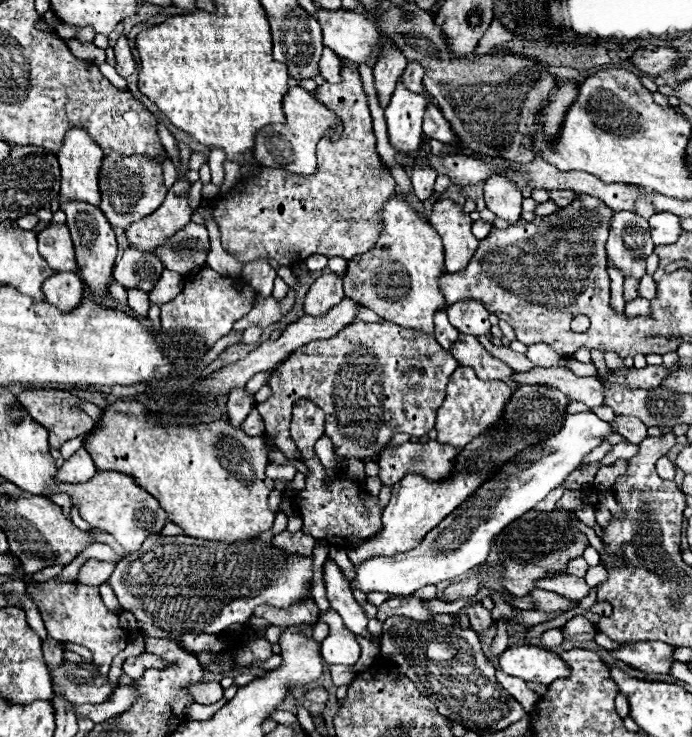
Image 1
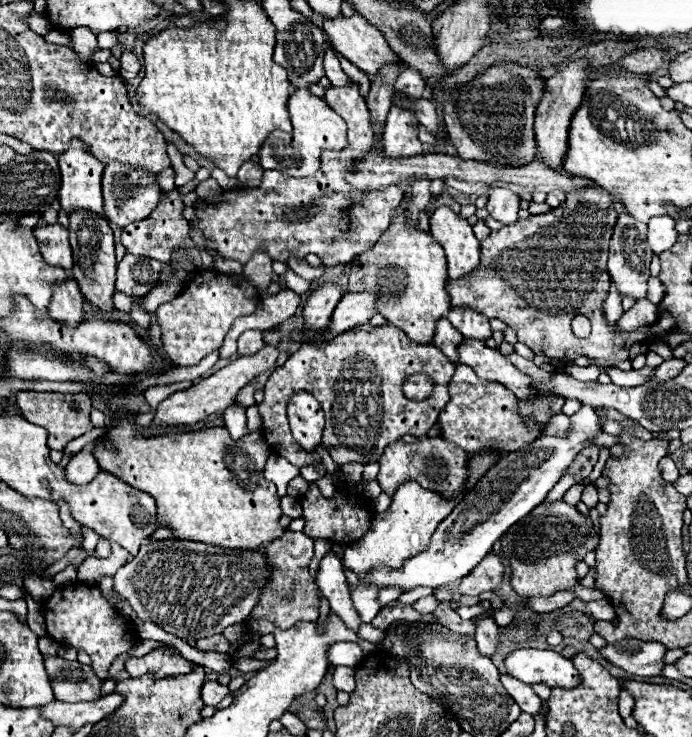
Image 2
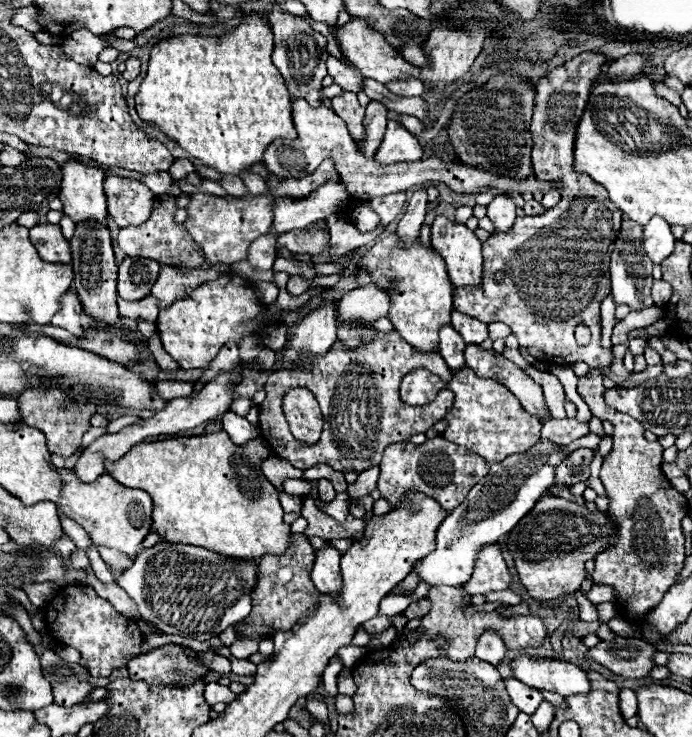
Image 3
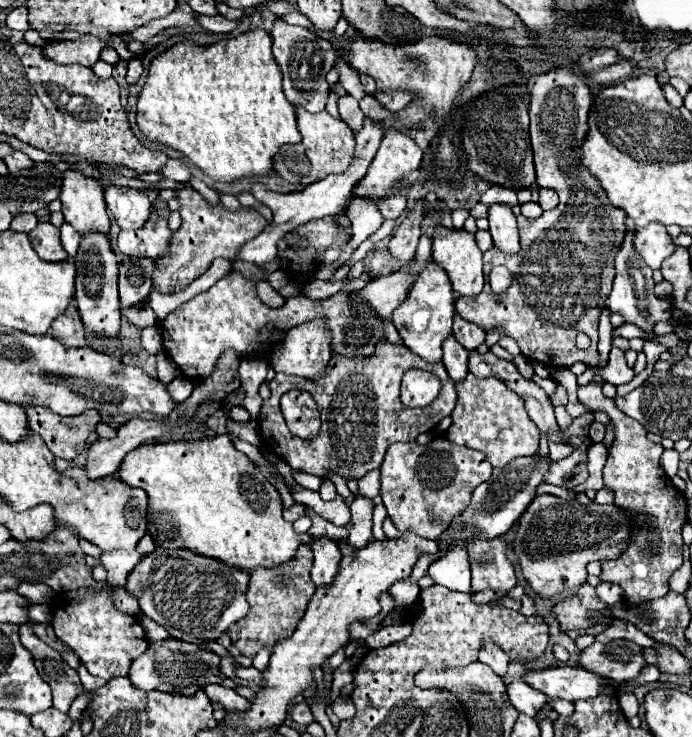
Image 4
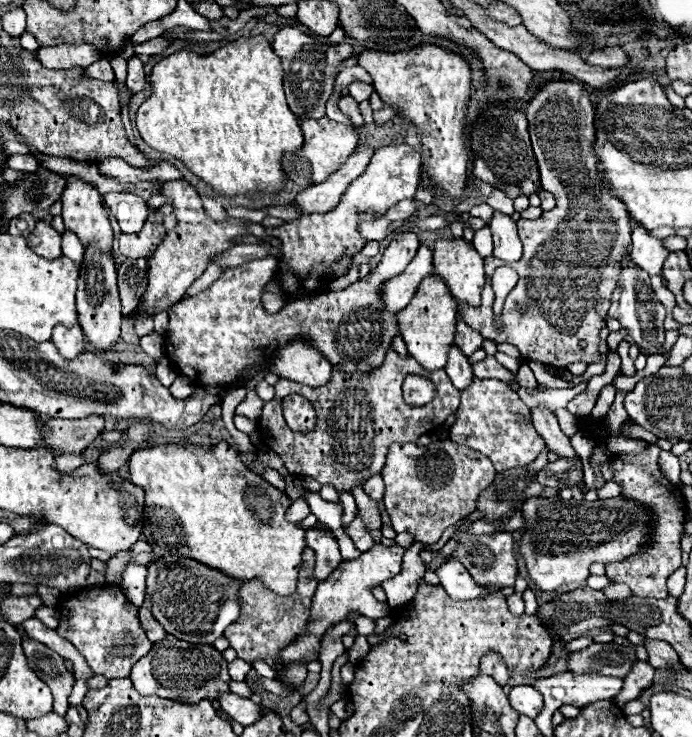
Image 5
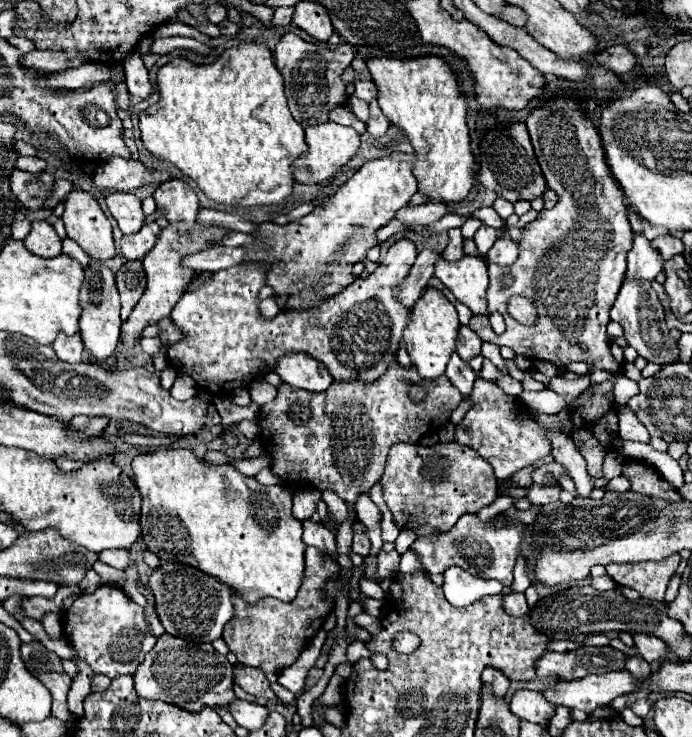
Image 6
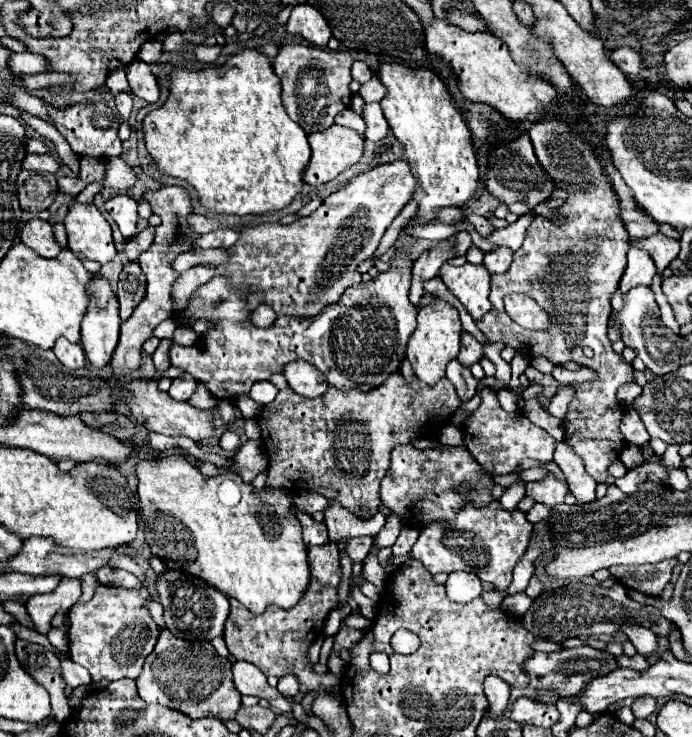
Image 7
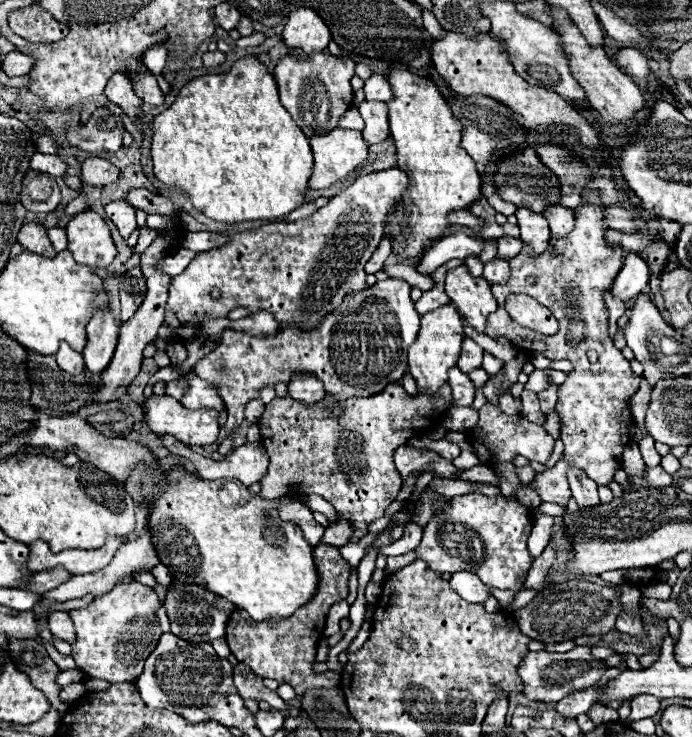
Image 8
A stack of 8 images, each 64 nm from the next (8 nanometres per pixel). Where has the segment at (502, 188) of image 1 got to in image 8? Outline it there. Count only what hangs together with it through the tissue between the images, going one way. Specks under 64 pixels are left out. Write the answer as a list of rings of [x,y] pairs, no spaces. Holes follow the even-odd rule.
[[[490,260],[484,266],[484,280],[494,286],[494,284],[506,284],[510,278],[510,268],[508,262],[500,262],[500,260]]]

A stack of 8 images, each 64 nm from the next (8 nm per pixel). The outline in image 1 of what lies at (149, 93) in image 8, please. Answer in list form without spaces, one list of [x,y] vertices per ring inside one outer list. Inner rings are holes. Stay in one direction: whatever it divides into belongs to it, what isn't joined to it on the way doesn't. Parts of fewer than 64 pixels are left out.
[[[118,38],[114,52],[116,52],[116,72],[124,78],[134,74],[136,72],[136,60],[132,56],[132,50],[130,50],[126,38]]]

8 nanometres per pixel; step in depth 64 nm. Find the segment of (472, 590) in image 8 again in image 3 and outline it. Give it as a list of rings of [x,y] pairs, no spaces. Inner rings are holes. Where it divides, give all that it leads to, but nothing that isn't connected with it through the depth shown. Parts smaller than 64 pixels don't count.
[[[540,440],[534,448],[530,448],[524,454],[516,454],[516,456],[508,456],[508,460],[500,462],[500,464],[492,464],[490,474],[480,480],[466,496],[464,504],[460,504],[460,508],[456,508],[450,516],[444,518],[444,522],[440,524],[438,532],[436,532],[436,550],[430,552],[428,556],[420,558],[412,570],[418,572],[420,580],[428,582],[430,586],[454,586],[460,588],[464,586],[470,576],[472,576],[472,568],[478,556],[478,550],[484,544],[494,544],[498,542],[500,536],[508,534],[536,504],[536,500],[540,500],[548,486],[554,484],[554,468],[564,460],[564,456],[560,456],[560,452],[554,448],[554,444],[550,440]]]

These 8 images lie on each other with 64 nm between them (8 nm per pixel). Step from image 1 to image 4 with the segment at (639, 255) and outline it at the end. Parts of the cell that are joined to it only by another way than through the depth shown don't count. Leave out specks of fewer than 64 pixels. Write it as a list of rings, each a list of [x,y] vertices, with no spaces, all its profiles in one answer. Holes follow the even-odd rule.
[[[628,230],[622,248],[616,254],[616,262],[614,262],[616,264],[616,278],[614,278],[612,294],[608,296],[608,308],[612,314],[620,314],[626,324],[638,326],[640,330],[644,330],[648,334],[650,340],[656,340],[658,334],[654,334],[654,324],[660,320],[668,320],[672,306],[670,306],[670,302],[654,296],[652,270],[640,260],[640,256],[636,256],[636,248],[634,248],[632,240],[634,240],[634,232]]]

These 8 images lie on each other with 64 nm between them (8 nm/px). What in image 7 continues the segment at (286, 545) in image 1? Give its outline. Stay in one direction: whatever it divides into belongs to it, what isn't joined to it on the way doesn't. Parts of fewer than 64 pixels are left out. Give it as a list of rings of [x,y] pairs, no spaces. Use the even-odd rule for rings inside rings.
[[[324,544],[324,546],[312,546],[308,550],[310,560],[310,588],[306,590],[304,598],[296,604],[296,608],[280,610],[280,608],[268,608],[262,616],[252,616],[238,600],[230,600],[230,616],[226,620],[224,640],[232,656],[236,660],[244,660],[260,668],[266,676],[284,678],[288,674],[294,674],[300,682],[300,692],[308,694],[312,690],[330,690],[340,682],[334,674],[316,674],[312,670],[312,664],[308,662],[308,650],[314,644],[314,640],[324,630],[324,620],[328,612],[338,604],[338,586],[342,582],[342,568],[340,568],[340,552],[336,544]]]

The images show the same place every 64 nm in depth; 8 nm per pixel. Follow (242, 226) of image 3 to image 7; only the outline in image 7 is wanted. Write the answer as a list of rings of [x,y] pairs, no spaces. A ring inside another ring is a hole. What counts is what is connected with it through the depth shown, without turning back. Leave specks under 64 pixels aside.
[[[166,186],[166,188],[160,188],[160,190],[150,190],[150,192],[144,192],[140,200],[146,200],[150,206],[152,206],[152,212],[158,214],[162,218],[162,224],[156,228],[156,238],[152,242],[152,248],[148,252],[142,252],[140,258],[138,258],[138,264],[144,272],[144,276],[148,278],[148,286],[146,286],[146,296],[144,300],[136,306],[134,314],[130,316],[130,320],[122,322],[120,326],[120,340],[118,340],[118,346],[114,350],[114,356],[110,360],[110,368],[112,368],[112,382],[118,382],[122,378],[130,378],[134,374],[134,370],[140,368],[140,362],[142,362],[142,344],[152,338],[152,332],[154,328],[168,320],[170,318],[170,312],[172,312],[172,298],[170,298],[170,290],[172,290],[172,284],[174,280],[178,278],[178,274],[172,272],[172,260],[180,254],[180,252],[188,252],[192,250],[192,240],[196,238],[196,232],[188,226],[186,218],[188,214],[192,212],[192,200],[188,198],[186,190],[184,188],[178,188],[178,186]]]

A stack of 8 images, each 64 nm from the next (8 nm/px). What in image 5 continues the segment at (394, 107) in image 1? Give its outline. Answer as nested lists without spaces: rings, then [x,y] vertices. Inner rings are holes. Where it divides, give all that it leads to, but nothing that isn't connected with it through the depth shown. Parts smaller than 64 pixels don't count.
[[[392,144],[380,148],[372,156],[364,174],[352,180],[352,184],[346,188],[334,210],[326,214],[306,214],[282,226],[266,228],[266,234],[270,238],[280,240],[282,260],[278,260],[278,270],[272,280],[282,292],[288,292],[284,294],[286,302],[316,294],[330,286],[334,280],[348,274],[352,258],[360,254],[360,250],[368,244],[368,240],[362,238],[358,232],[358,224],[362,220],[360,214],[384,216],[400,200],[412,200],[418,180],[420,180],[420,154],[414,152],[412,146],[408,144]]]

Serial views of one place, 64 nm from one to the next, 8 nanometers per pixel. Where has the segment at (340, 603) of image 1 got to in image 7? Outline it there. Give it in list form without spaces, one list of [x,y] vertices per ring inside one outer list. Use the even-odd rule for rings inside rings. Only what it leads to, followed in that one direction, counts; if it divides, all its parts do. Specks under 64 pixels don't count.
[[[292,506],[290,512],[292,512],[292,514],[300,520],[300,524],[302,524],[304,544],[306,544],[306,546],[320,546],[320,544],[328,544],[326,524],[316,522],[308,512],[302,512],[302,510],[298,510],[296,506]]]

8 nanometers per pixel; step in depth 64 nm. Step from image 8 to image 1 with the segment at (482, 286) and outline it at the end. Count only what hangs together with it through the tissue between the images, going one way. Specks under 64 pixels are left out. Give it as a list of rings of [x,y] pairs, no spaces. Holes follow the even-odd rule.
[[[440,200],[434,204],[430,214],[432,228],[440,234],[446,252],[446,270],[460,272],[466,268],[478,248],[478,240],[472,236],[472,220],[450,200]]]

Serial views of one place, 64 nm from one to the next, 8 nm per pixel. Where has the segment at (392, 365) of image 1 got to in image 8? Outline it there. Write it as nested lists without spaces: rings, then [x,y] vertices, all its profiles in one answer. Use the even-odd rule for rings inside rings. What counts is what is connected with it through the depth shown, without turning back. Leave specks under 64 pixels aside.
[[[388,384],[388,388],[370,398],[350,398],[344,402],[342,416],[332,416],[328,406],[332,404],[330,398],[324,398],[316,406],[304,406],[290,396],[274,398],[262,418],[258,420],[262,444],[270,454],[270,466],[266,476],[260,480],[260,498],[276,500],[282,496],[296,496],[296,494],[316,494],[330,502],[338,516],[348,520],[354,528],[348,542],[360,542],[368,534],[368,526],[386,514],[386,508],[392,504],[394,496],[402,488],[400,472],[394,466],[394,450],[404,446],[410,438],[420,436],[432,430],[438,420],[454,406],[452,404],[452,390],[448,384],[440,388],[436,396],[418,394],[416,398],[408,396],[402,384]]]

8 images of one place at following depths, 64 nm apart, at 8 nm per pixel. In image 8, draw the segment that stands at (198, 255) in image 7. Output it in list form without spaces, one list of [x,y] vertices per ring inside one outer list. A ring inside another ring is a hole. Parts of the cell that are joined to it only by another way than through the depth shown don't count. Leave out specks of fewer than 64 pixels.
[[[178,248],[178,250],[174,250],[170,256],[158,260],[156,268],[158,268],[162,274],[178,276],[180,272],[186,270],[186,266],[194,260],[194,256],[196,256],[196,252],[190,252],[190,250],[182,250],[182,248]]]

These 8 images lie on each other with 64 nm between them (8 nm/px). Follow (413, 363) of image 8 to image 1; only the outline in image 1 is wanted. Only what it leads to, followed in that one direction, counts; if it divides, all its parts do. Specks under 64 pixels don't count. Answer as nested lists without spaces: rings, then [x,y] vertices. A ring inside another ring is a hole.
[[[396,194],[384,210],[384,230],[376,246],[348,260],[344,292],[388,322],[412,328],[430,336],[434,332],[434,314],[446,308],[440,292],[440,272],[444,272],[444,248],[436,230],[414,212],[402,194]]]

